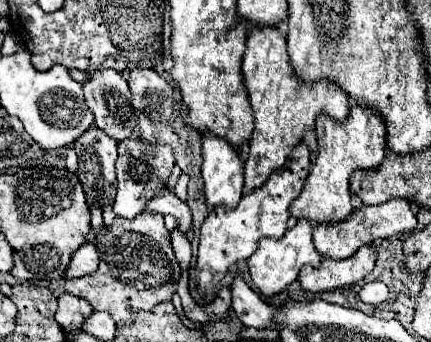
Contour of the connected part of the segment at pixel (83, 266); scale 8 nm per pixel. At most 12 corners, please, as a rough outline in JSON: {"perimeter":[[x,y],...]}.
{"perimeter":[[85,243],[73,253],[65,279],[97,271],[95,245]]}

